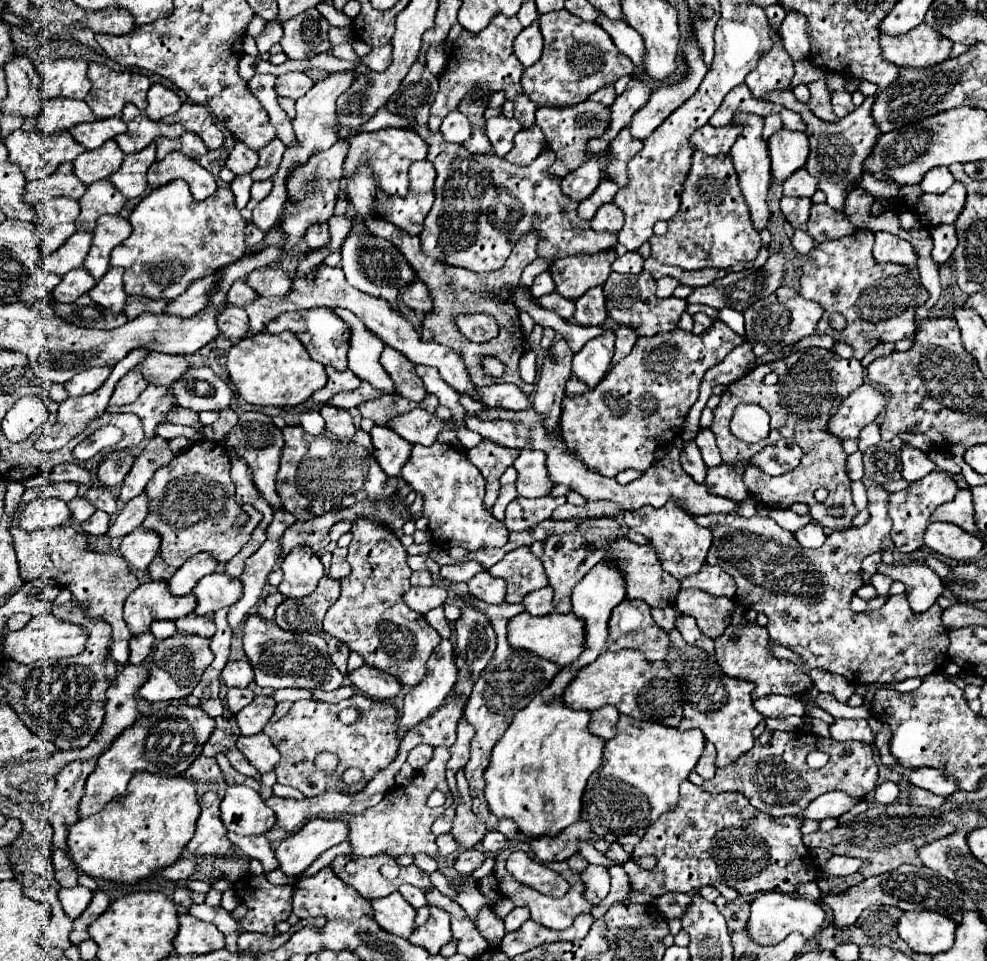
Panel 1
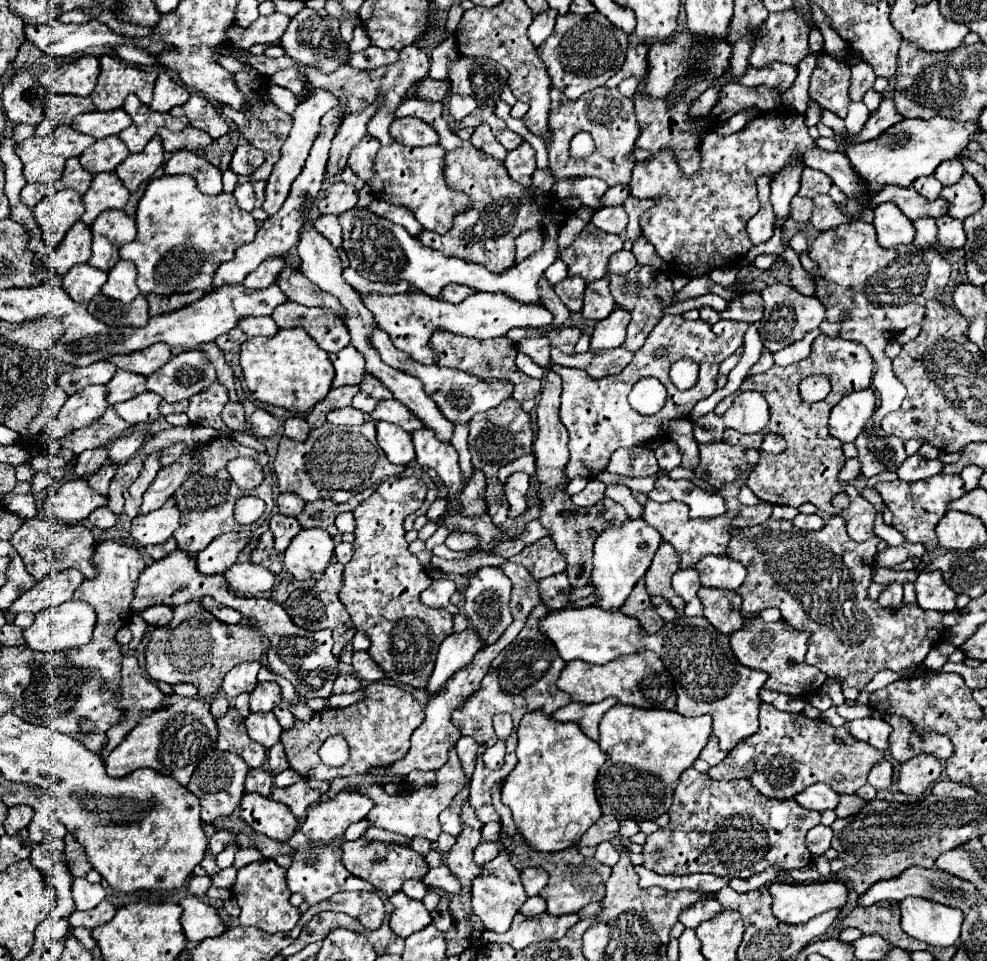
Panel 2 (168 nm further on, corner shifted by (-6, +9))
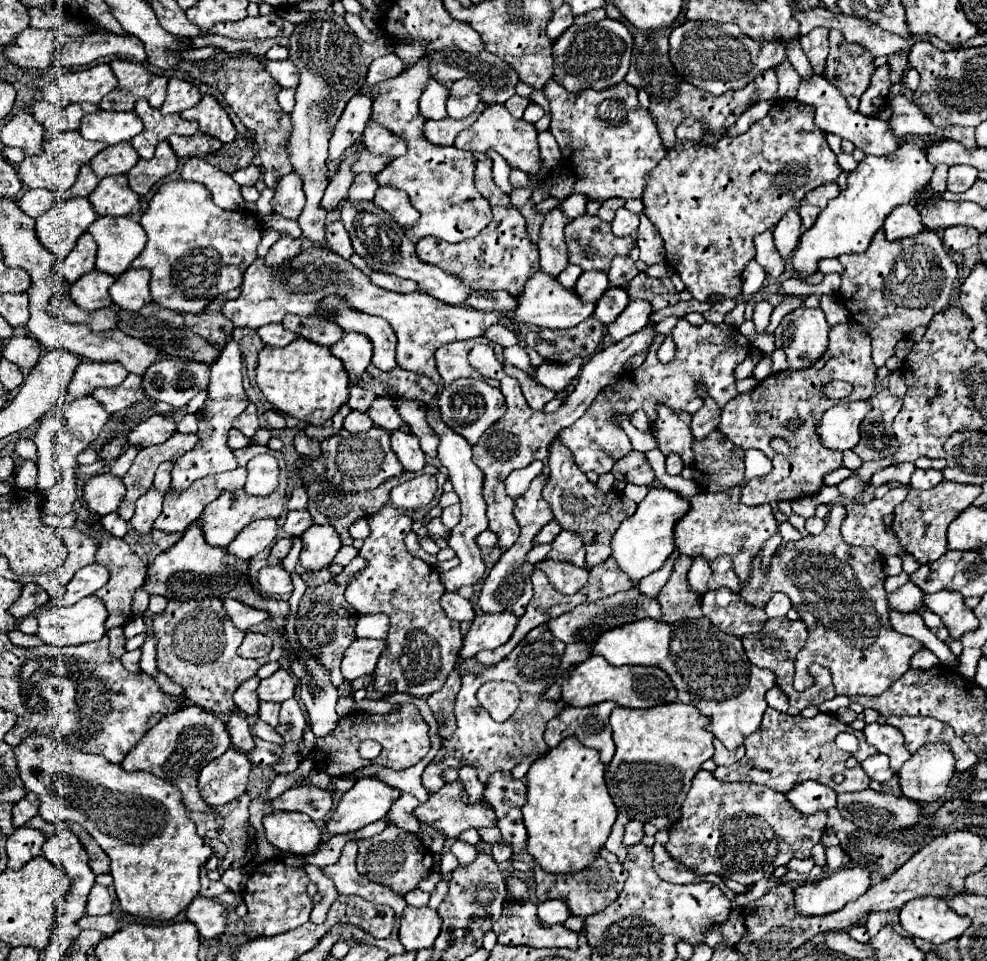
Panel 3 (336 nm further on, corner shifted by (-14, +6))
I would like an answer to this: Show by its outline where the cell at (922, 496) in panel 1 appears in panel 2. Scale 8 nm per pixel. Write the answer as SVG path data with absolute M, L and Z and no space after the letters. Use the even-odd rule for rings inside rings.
M936 474L928 480L920 480L920 482L902 482L902 480L896 480L896 482L880 482L874 486L884 504L890 508L890 512L894 514L894 520L892 520L892 526L908 540L908 542L920 542L926 546L926 552L932 552L934 548L938 548L938 538L936 538L936 524L940 522L940 518L948 512L948 504L960 496L966 494L964 490L964 482L960 480L958 474Z

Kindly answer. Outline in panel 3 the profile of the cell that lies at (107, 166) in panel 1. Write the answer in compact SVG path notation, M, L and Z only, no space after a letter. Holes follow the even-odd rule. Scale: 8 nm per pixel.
M116 143L100 151L96 157L92 157L90 167L92 171L102 179L108 175L122 175L128 169L132 169L138 161L138 153L130 147L130 143Z

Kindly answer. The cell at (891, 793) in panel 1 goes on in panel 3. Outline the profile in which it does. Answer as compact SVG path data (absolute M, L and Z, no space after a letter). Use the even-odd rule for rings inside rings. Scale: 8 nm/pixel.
M876 753L876 755L872 755L870 759L866 759L866 761L862 763L862 769L870 775L870 779L880 781L880 783L886 783L886 781L894 779L894 775L896 775L896 773L890 769L890 765L888 765L888 757L882 755L882 753Z

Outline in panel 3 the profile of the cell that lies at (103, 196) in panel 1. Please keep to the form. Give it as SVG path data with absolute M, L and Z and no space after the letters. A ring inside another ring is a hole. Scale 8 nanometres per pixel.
M126 175L104 177L88 201L98 215L134 215L140 211L140 197L130 189Z

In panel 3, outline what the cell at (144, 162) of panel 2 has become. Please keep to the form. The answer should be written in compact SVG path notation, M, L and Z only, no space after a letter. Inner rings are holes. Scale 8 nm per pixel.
M162 141L158 143L154 157L148 161L138 159L138 163L126 173L126 177L128 177L132 191L136 191L138 195L146 195L154 183L170 175L176 167L178 167L176 153L166 141Z

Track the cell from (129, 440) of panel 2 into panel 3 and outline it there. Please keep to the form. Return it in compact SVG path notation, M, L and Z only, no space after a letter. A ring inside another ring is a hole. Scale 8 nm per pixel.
M152 415L146 421L142 421L140 425L136 425L130 433L128 433L128 445L136 445L136 447L150 447L150 445L158 445L164 443L168 439L168 435L172 435L176 431L176 423L170 417L164 415Z

